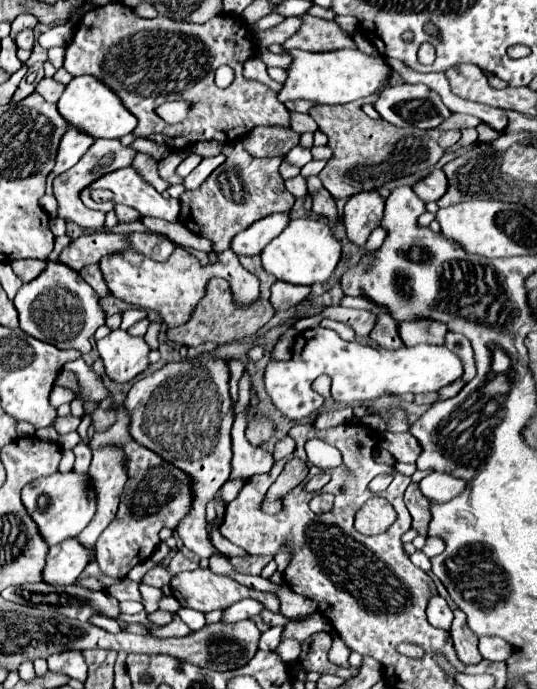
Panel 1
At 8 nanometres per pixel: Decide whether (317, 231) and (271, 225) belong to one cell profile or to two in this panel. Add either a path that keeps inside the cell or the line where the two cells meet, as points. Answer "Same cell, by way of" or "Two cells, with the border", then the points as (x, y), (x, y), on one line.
Two cells, with the border (261, 255), (265, 246), (268, 246), (271, 240), (277, 238), (292, 220)

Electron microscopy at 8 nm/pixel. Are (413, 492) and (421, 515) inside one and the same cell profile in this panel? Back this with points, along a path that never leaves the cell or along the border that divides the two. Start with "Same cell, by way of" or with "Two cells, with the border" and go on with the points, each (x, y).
Same cell, by way of (414, 504)

